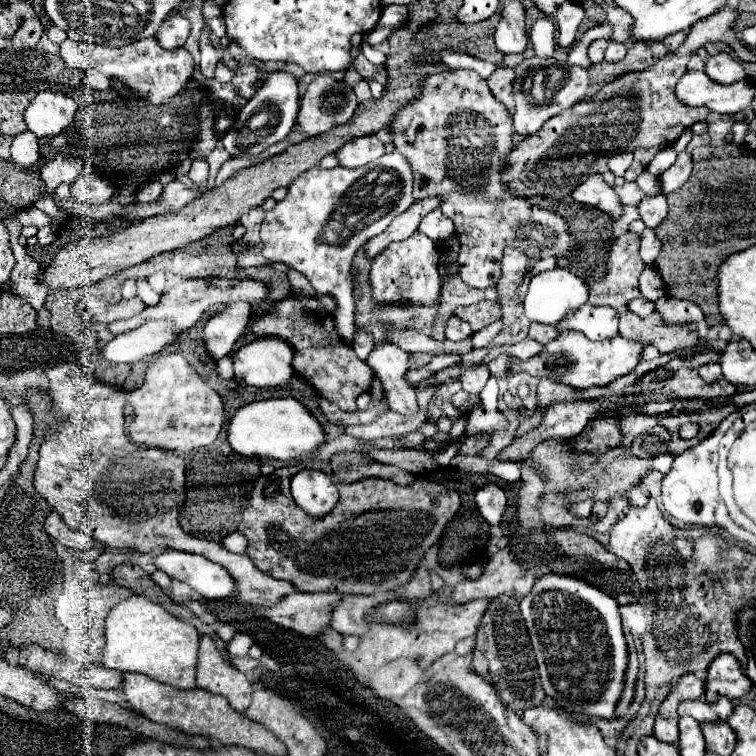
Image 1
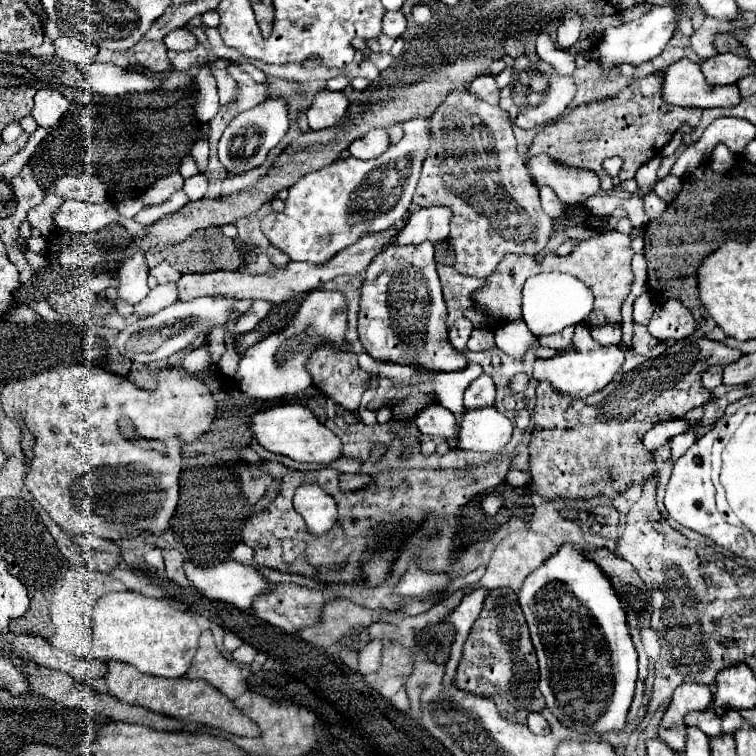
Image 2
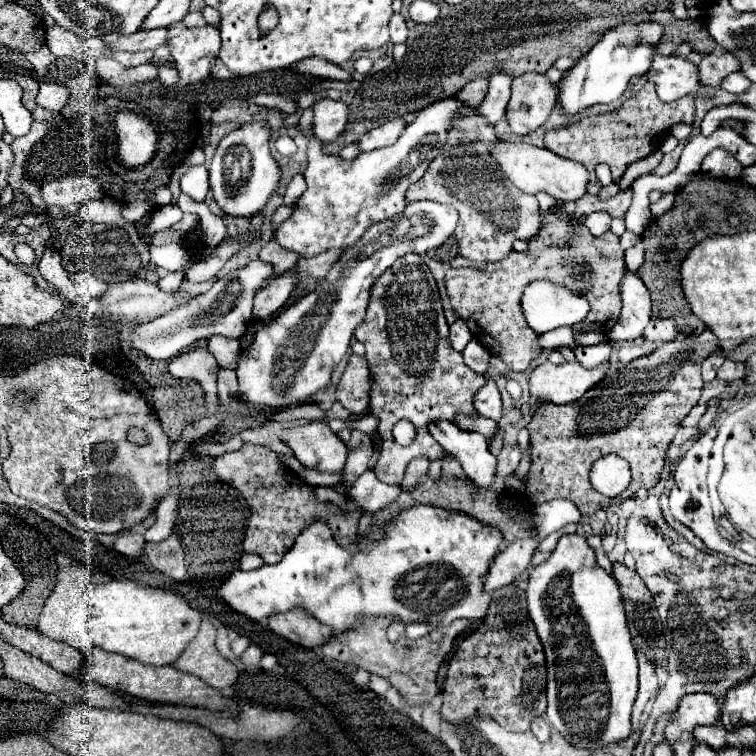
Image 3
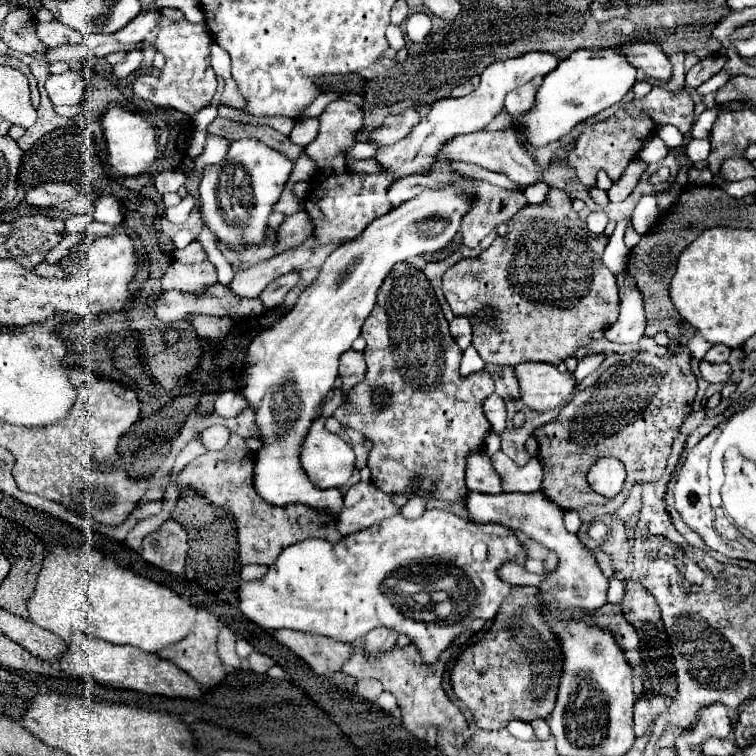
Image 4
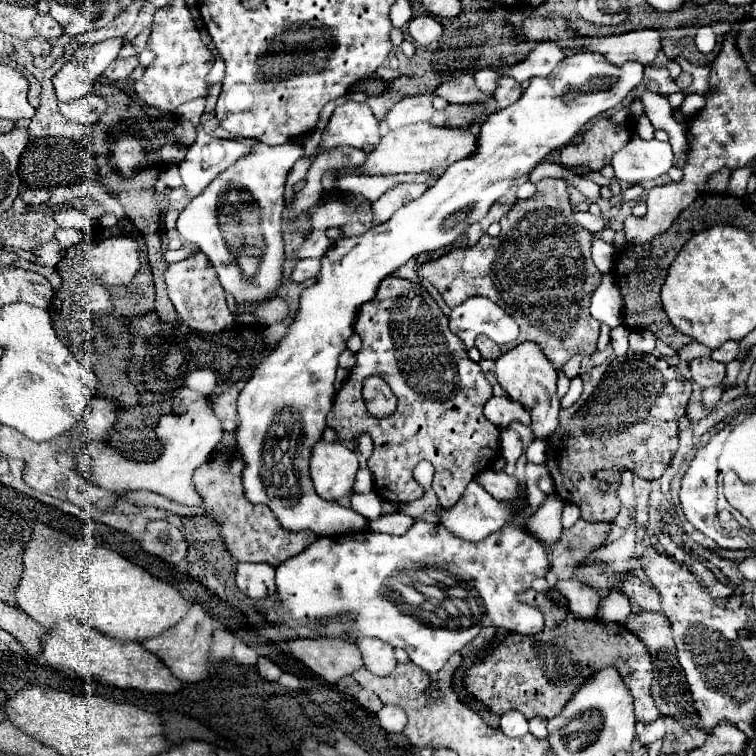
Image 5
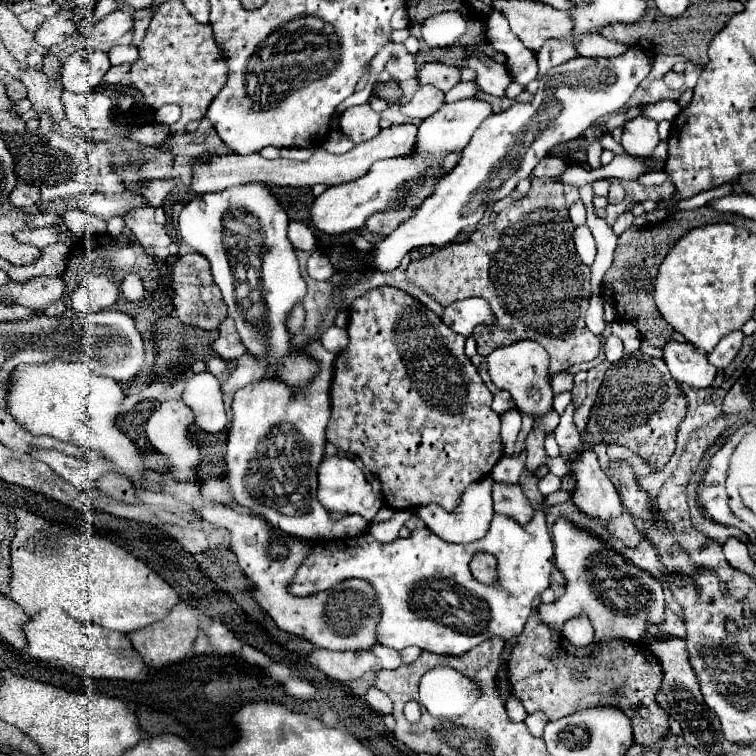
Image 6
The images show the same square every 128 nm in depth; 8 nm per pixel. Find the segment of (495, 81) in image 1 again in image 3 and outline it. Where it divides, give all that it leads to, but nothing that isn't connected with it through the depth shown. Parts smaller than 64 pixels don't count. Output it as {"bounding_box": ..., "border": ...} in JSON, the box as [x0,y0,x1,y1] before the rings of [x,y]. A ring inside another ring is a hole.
{"bounding_box":[456,78,488,106],"border":[[[480,78],[480,80],[468,82],[468,84],[458,92],[456,98],[458,98],[460,102],[468,104],[468,106],[476,106],[476,104],[480,104],[480,102],[484,100],[486,92],[488,92],[488,80]]]}

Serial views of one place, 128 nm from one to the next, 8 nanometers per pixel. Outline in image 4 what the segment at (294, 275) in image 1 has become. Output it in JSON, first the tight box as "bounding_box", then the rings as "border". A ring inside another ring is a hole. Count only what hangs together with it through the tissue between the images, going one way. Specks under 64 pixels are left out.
{"bounding_box":[276,210,312,252],"border":[[[302,210],[298,214],[290,214],[282,220],[282,224],[276,228],[276,252],[286,252],[290,248],[296,248],[312,238],[312,222],[308,214]]]}

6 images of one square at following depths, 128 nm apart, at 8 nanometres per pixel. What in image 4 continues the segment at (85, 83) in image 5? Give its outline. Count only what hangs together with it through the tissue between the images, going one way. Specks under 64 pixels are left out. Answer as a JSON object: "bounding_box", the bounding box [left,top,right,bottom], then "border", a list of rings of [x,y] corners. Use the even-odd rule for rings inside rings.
{"bounding_box":[44,10,162,106],"border":[[[144,10],[140,16],[136,16],[136,20],[132,20],[132,24],[128,24],[126,28],[122,28],[114,36],[120,42],[124,42],[124,44],[142,42],[156,28],[156,24],[160,22],[160,18],[162,18],[162,10]],[[66,70],[64,74],[48,76],[44,88],[54,106],[60,106],[60,104],[74,106],[82,102],[86,84],[84,84],[84,76],[80,70]]]}

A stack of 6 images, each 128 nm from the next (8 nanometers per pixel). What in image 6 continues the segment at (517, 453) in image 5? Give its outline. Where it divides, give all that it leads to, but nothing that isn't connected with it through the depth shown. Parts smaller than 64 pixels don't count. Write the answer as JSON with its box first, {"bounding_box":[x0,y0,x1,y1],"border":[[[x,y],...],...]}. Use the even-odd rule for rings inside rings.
{"bounding_box":[501,408,522,456],"border":[[[514,408],[512,412],[501,415],[501,439],[505,456],[513,456],[518,433],[521,428],[522,412]]]}

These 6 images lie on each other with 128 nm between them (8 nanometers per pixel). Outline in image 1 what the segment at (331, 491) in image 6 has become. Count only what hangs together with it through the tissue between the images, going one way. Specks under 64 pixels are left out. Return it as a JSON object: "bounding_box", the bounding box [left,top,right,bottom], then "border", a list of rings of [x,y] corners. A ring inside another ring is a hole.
{"bounding_box":[228,398,324,460],"border":[[[270,398],[254,400],[236,410],[228,426],[228,444],[232,452],[252,458],[296,460],[316,452],[324,444],[324,432],[318,420],[294,398]]]}

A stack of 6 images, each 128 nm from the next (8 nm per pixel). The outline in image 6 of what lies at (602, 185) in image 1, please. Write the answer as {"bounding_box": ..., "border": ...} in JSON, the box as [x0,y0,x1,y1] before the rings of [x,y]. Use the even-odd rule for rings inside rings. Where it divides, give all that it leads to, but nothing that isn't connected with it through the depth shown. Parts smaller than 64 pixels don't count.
{"bounding_box":[190,124,418,194],"border":[[[398,124],[382,130],[376,138],[356,144],[356,148],[348,154],[336,156],[328,154],[326,150],[314,150],[312,158],[306,162],[296,162],[296,160],[268,160],[262,158],[260,154],[228,154],[228,156],[214,156],[210,162],[202,160],[192,160],[192,184],[190,188],[196,194],[204,192],[218,192],[236,184],[246,184],[246,182],[266,182],[270,186],[294,186],[294,188],[308,188],[314,184],[324,184],[324,186],[336,186],[336,184],[346,184],[352,180],[358,180],[360,176],[368,174],[374,162],[384,160],[384,158],[404,158],[414,154],[416,150],[416,134],[418,128],[414,124]]]}

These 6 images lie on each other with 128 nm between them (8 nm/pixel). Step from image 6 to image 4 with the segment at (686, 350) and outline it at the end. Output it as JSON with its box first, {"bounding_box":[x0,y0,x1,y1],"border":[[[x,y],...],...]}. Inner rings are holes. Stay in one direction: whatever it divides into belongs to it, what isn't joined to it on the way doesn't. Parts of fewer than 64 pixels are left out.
{"bounding_box":[700,362,732,384],"border":[[[700,362],[700,370],[702,370],[702,378],[716,384],[716,382],[726,382],[732,376],[732,368],[728,362],[724,364],[708,364],[708,362]]]}

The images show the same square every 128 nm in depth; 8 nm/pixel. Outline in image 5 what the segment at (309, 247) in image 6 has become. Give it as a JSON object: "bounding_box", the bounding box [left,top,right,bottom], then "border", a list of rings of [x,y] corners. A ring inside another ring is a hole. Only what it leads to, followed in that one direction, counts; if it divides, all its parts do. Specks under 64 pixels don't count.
{"bounding_box":[284,145,322,207],"border":[[[319,145],[318,148],[316,148],[314,156],[311,156],[310,158],[302,157],[293,166],[290,174],[287,177],[287,182],[285,186],[284,199],[285,205],[287,207],[290,207],[292,205],[292,198],[294,198],[293,187],[295,183],[305,179],[312,162],[315,160],[316,156],[320,154],[320,152],[322,152],[322,147]]]}

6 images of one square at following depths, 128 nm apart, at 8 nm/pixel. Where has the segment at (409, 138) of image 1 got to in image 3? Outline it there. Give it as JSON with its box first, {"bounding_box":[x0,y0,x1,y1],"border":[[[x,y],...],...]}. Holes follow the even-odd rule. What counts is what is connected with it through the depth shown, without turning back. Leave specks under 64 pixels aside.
{"bounding_box":[408,108,542,262],"border":[[[462,108],[460,112],[456,112],[456,116],[452,118],[454,124],[452,128],[448,128],[448,140],[444,144],[442,152],[452,152],[452,162],[444,156],[436,156],[426,174],[408,190],[408,202],[418,202],[418,200],[434,200],[440,204],[452,204],[458,214],[460,214],[460,222],[454,230],[454,238],[458,244],[458,254],[462,258],[468,260],[476,260],[476,262],[498,262],[504,256],[514,252],[514,242],[516,240],[532,240],[540,226],[542,226],[542,214],[540,214],[540,206],[536,196],[522,192],[520,188],[516,188],[498,168],[498,164],[494,162],[490,148],[494,142],[500,140],[500,136],[496,134],[494,124],[490,124],[480,112],[476,112],[474,108]]]}

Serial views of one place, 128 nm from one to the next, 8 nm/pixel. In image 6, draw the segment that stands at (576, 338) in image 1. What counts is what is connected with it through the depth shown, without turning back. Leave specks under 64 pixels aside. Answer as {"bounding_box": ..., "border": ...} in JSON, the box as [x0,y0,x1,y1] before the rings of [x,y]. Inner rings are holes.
{"bounding_box":[488,340,570,476],"border":[[[522,340],[522,342],[516,342],[516,344],[510,344],[510,346],[504,346],[504,348],[498,348],[494,350],[488,358],[488,372],[490,372],[490,378],[494,382],[494,386],[498,390],[506,390],[510,392],[510,396],[514,398],[516,406],[520,412],[524,414],[530,414],[534,418],[534,426],[526,438],[526,452],[528,452],[528,458],[526,458],[526,468],[528,472],[532,474],[540,464],[548,464],[550,470],[558,472],[558,476],[566,476],[570,472],[570,462],[566,460],[552,460],[546,456],[544,452],[544,438],[556,430],[558,426],[558,420],[560,416],[554,412],[552,408],[552,386],[550,386],[550,372],[548,372],[548,364],[550,364],[550,356],[548,352],[536,342],[536,340]]]}

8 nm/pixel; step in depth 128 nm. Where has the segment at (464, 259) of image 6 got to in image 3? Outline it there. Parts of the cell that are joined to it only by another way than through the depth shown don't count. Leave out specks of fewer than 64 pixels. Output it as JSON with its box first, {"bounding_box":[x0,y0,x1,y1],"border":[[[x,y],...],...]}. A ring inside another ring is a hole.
{"bounding_box":[446,214,626,372],"border":[[[548,214],[544,218],[544,226],[536,240],[528,242],[530,250],[526,254],[512,252],[512,256],[490,262],[486,270],[474,268],[450,268],[446,272],[446,290],[454,310],[468,324],[472,336],[484,344],[490,352],[502,356],[506,366],[514,372],[524,372],[528,364],[542,352],[538,346],[538,334],[528,328],[522,312],[520,312],[520,296],[528,282],[532,280],[552,280],[556,284],[568,284],[568,288],[576,288],[576,292],[588,294],[586,288],[604,288],[594,296],[594,308],[590,318],[586,316],[584,324],[580,324],[580,332],[608,332],[606,328],[614,326],[618,320],[620,308],[620,282],[626,274],[624,250],[616,234],[606,232],[604,236],[592,236],[582,222],[568,218],[566,214]]]}

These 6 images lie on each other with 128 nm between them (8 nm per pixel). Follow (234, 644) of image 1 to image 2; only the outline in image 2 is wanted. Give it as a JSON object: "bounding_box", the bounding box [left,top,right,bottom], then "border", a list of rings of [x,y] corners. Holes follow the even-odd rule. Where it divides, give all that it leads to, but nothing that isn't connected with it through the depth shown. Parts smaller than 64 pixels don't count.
{"bounding_box":[232,644,256,664],"border":[[[242,644],[240,648],[236,648],[234,652],[232,652],[232,656],[234,656],[234,660],[238,660],[238,662],[244,662],[244,664],[250,664],[254,658],[256,658],[256,650],[250,646],[250,644]]]}

